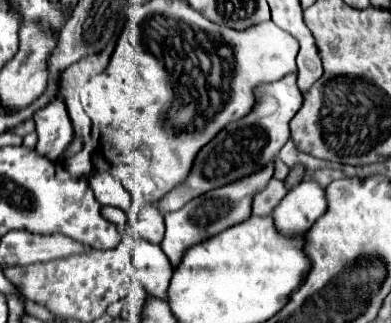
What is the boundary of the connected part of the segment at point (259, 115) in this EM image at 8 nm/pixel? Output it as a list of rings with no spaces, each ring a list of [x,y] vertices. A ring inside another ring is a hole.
[[[293,71],[293,73],[287,73],[279,81],[255,87],[253,109],[245,117],[241,117],[239,121],[233,121],[225,129],[221,129],[197,153],[187,179],[181,185],[177,185],[175,189],[171,189],[169,195],[161,201],[161,213],[181,209],[191,199],[195,199],[215,187],[221,187],[221,185],[231,183],[235,179],[241,179],[243,175],[249,175],[251,171],[257,171],[263,165],[267,165],[279,153],[279,149],[287,143],[287,139],[291,137],[289,135],[289,121],[293,119],[293,115],[299,111],[299,107],[303,103],[303,97],[299,95],[295,81],[297,81],[297,73]],[[257,143],[259,143],[259,151],[257,151]]]

